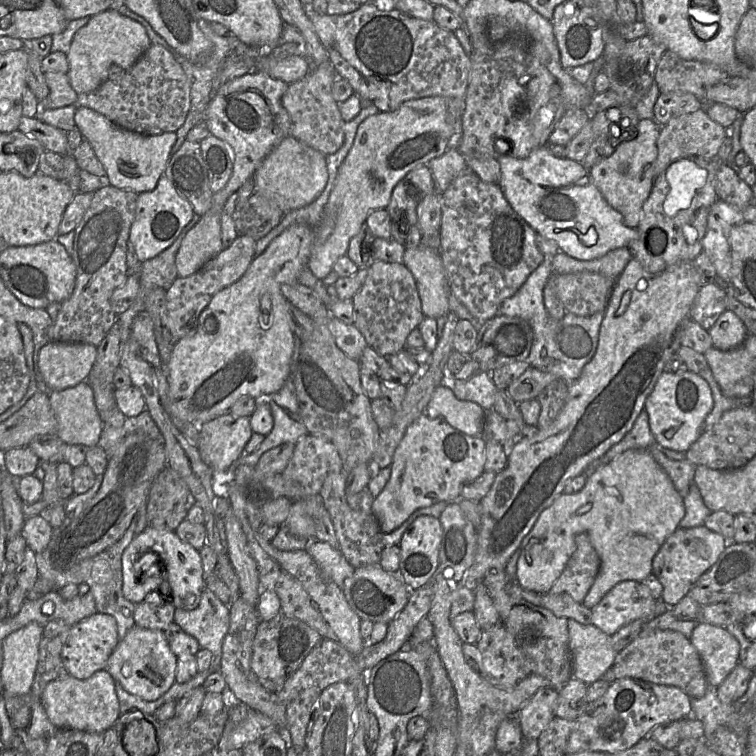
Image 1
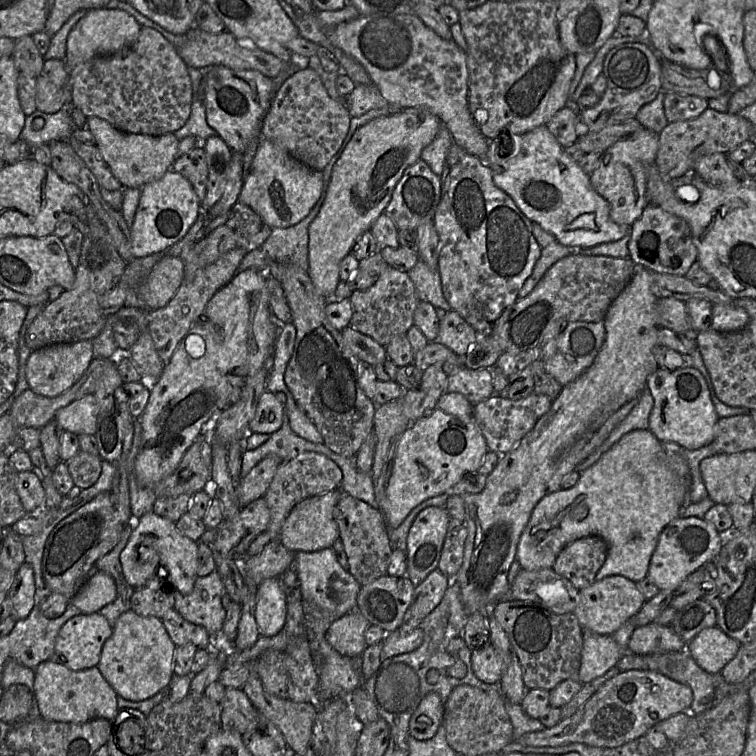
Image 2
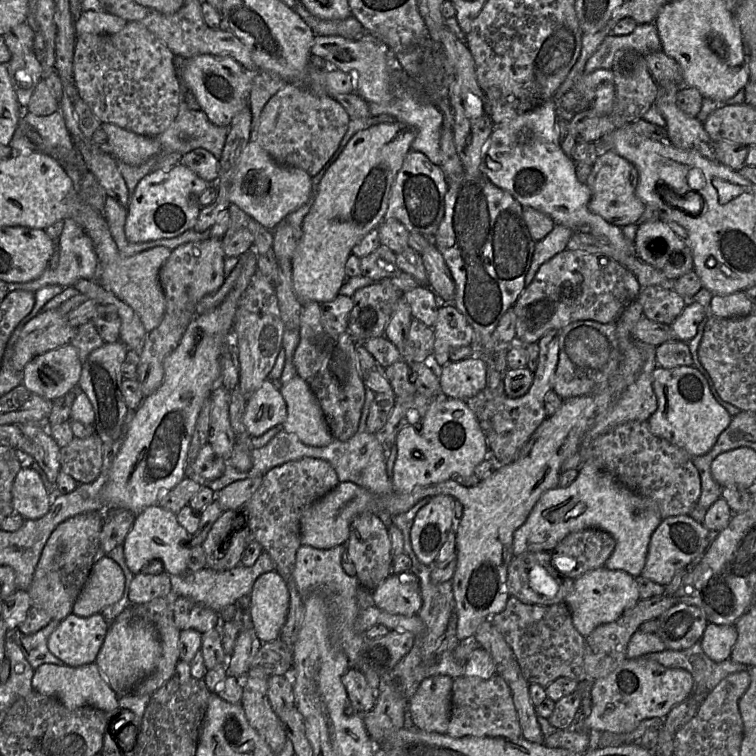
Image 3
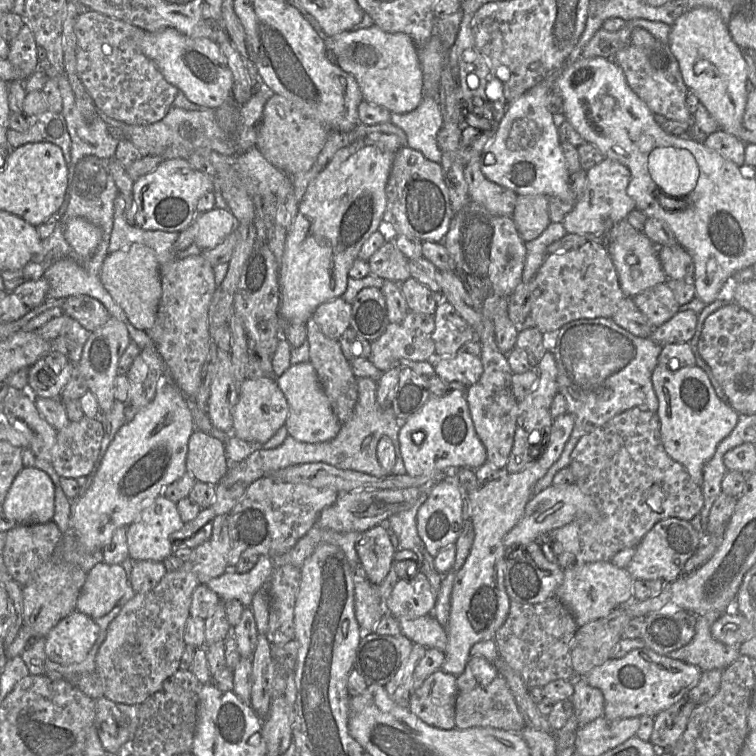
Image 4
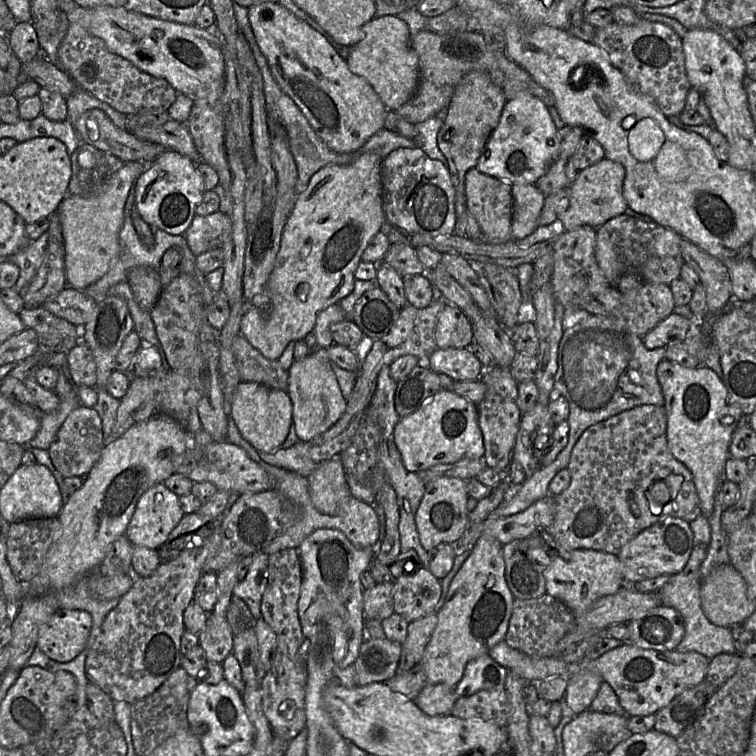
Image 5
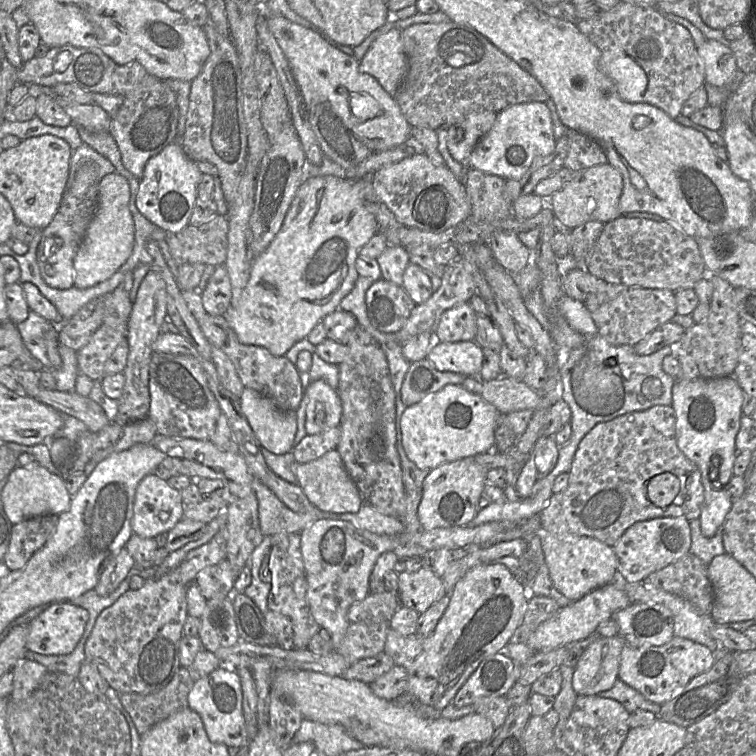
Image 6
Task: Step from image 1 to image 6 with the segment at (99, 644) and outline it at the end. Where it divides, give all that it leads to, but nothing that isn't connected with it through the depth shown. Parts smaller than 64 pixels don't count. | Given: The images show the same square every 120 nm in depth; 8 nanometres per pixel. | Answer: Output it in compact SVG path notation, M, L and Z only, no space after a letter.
M69 601L52 603L28 624L27 651L43 655L71 653L88 619L86 609Z

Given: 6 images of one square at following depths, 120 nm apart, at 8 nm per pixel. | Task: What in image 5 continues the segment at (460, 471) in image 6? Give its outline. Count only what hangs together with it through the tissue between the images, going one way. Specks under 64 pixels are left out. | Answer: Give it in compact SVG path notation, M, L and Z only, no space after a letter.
M440 477L425 483L425 493L415 514L415 523L422 546L427 552L440 543L455 544L468 526L466 481L454 477Z

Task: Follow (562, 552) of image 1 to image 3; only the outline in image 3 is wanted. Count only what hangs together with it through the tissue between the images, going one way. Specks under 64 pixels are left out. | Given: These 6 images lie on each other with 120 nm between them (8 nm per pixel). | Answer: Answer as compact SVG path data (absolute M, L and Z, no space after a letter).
M588 458L569 486L549 489L540 496L526 521L514 532L513 555L551 552L568 534L596 528L608 532L616 541L605 568L622 570L636 578L645 566L651 536L661 521L660 510L654 500L633 492L601 470L593 458Z

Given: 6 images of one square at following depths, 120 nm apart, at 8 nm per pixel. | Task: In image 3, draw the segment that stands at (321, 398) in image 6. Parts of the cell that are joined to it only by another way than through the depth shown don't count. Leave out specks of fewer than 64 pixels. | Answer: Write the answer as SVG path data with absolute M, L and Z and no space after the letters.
M296 374L289 382L281 384L280 393L287 407L287 415L282 423L282 429L296 435L301 442L309 446L323 447L333 441L334 438L316 396L300 376Z

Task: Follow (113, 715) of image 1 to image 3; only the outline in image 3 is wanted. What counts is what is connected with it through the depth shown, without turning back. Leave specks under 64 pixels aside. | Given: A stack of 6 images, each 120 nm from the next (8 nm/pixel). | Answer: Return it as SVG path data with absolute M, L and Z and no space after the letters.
M95 663L76 668L66 665L42 664L34 671L32 689L38 693L55 697L68 709L91 706L108 713L118 708L118 696Z

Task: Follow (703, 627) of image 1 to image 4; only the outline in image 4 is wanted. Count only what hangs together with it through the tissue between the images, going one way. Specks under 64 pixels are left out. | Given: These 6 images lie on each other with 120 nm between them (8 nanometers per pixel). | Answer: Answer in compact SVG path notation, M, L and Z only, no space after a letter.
M740 613L723 614L710 628L712 637L729 646L741 645L754 635L752 624Z

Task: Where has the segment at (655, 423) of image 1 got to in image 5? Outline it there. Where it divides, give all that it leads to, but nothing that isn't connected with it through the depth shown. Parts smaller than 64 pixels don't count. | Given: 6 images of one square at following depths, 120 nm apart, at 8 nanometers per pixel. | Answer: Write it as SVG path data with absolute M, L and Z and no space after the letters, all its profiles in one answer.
M663 359L657 365L656 375L664 397L668 448L691 472L700 500L701 514L709 518L714 511L716 494L724 482L729 445L742 411L729 403L723 381L705 366L689 369Z

